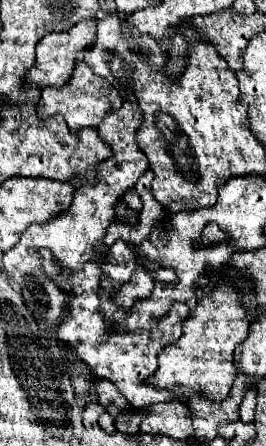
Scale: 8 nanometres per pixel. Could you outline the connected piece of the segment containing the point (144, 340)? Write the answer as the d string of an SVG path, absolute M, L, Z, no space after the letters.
M48 248L40 250L40 256L44 260L44 272L58 284L60 290L64 290L68 294L68 302L66 302L68 314L60 320L56 338L66 350L70 350L80 362L84 362L96 378L110 380L134 408L146 408L156 402L170 402L168 392L158 392L158 388L146 388L146 384L142 384L142 380L152 376L154 370L158 368L158 364L156 364L158 352L178 340L178 336L182 334L182 322L190 316L190 310L184 302L174 302L172 308L168 310L168 314L160 318L158 328L152 328L148 332L144 332L144 330L128 332L124 328L114 328L102 316L100 308L98 308L98 298L102 292L100 280L104 276L100 266L104 262L104 254L100 252L100 248L96 248L96 254L100 256L98 264L88 262L82 270L68 270L54 262Z

